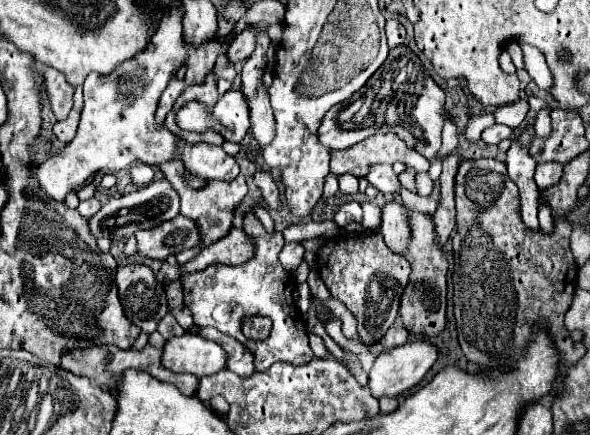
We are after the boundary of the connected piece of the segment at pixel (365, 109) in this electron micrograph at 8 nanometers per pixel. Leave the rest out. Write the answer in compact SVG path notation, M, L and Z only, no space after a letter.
M399 45L389 51L385 63L373 73L361 91L327 111L319 127L319 141L329 149L349 149L375 133L391 131L411 149L433 161L433 155L441 147L443 103L445 93L427 73L421 59L407 45Z

